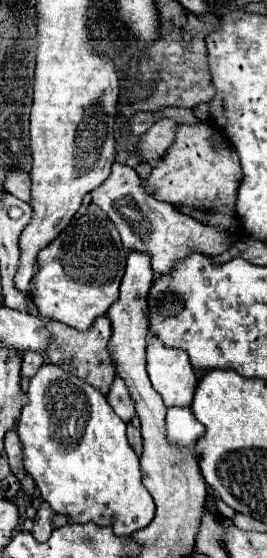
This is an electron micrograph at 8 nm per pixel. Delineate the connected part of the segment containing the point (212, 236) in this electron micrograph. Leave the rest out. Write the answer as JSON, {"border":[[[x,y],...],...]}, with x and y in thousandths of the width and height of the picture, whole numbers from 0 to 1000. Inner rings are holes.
{"border":[[[431,290],[416,315],[341,344],[341,355],[438,405],[461,441],[476,448],[543,452],[566,462],[566,477],[588,491],[633,487],[648,480],[648,470],[700,459],[708,448],[738,448],[775,459],[783,455],[813,459],[888,434],[873,419],[850,419],[843,412],[723,394],[715,387],[693,387],[685,380],[670,380],[655,369],[581,358],[573,351],[551,351],[543,337],[528,333],[528,319],[476,294]]]}

